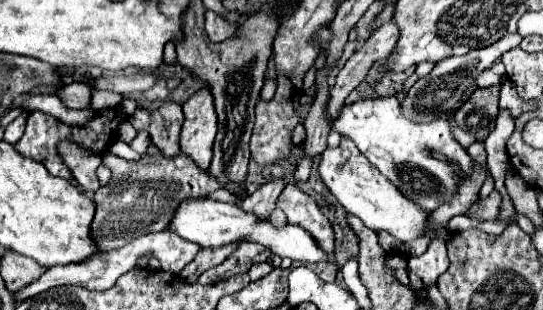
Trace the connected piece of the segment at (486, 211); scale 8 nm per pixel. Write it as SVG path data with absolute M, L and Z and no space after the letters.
M492 192L488 198L478 200L476 206L472 206L468 210L468 216L472 220L496 220L498 210L500 210L500 202L502 202L502 196L498 192Z

